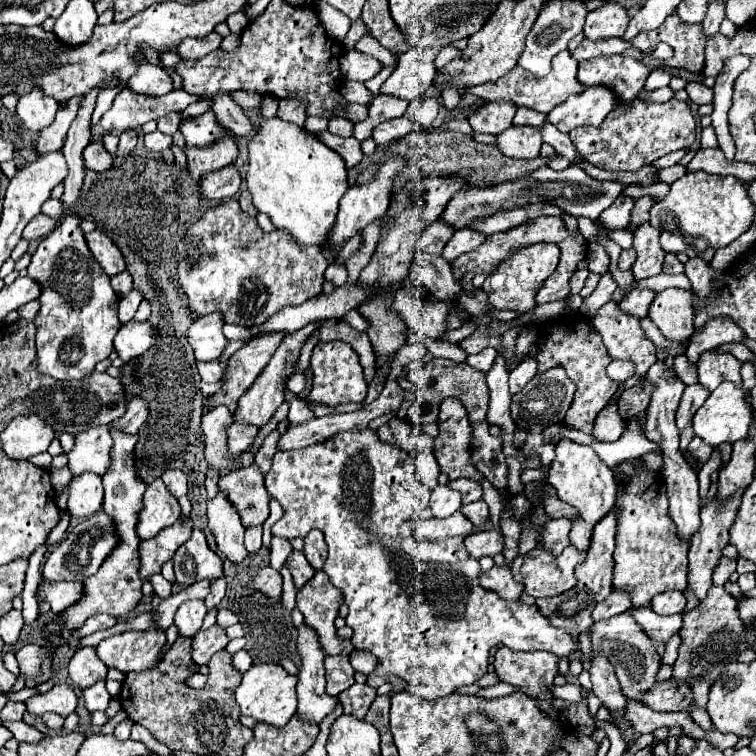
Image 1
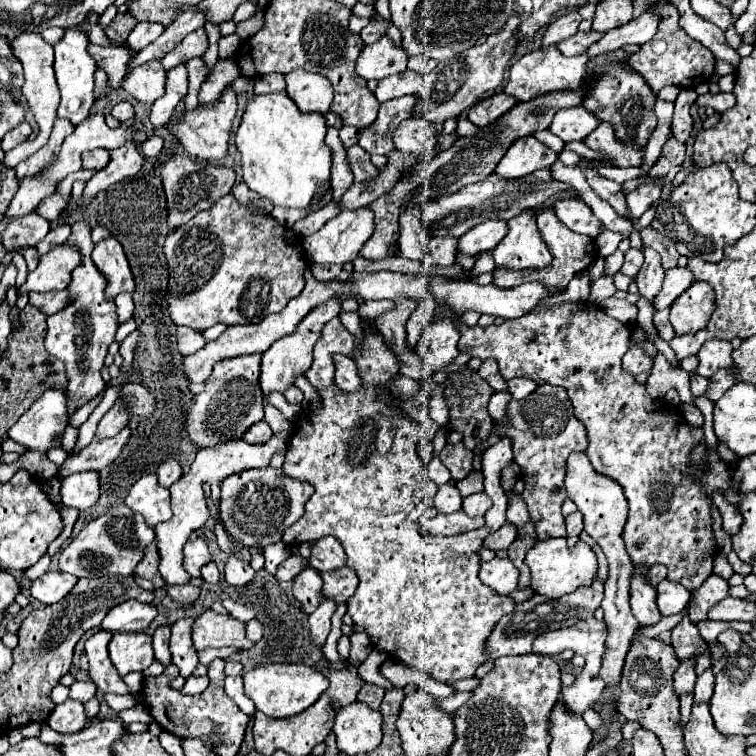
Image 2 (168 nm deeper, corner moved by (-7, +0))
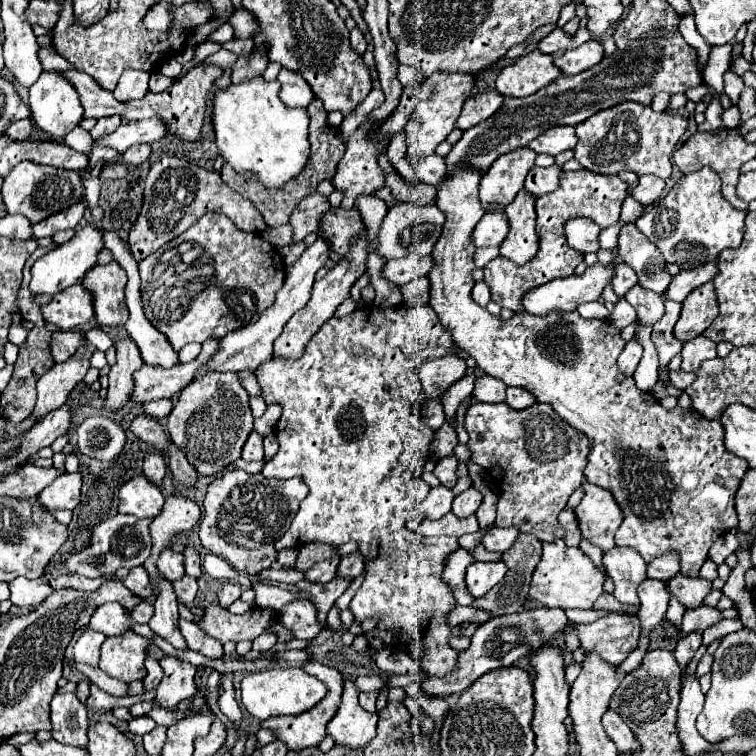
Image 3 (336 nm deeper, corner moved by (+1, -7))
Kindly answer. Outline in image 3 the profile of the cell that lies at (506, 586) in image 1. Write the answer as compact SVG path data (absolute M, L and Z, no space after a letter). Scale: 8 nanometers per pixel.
M503 561L497 563L473 563L467 567L467 589L473 597L483 597L491 587L495 587L507 573Z

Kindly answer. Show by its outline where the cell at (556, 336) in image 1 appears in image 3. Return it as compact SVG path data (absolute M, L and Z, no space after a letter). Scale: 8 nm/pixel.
M463 169L459 173L455 173L455 177L451 177L449 181L445 181L437 193L437 207L443 209L443 213L447 213L447 221L445 221L445 227L443 227L443 233L439 237L439 241L435 243L433 247L433 259L435 259L435 267L431 269L431 273L427 275L429 277L429 283L431 283L431 289L429 289L429 305L435 309L435 313L439 315L439 321L443 323L443 327L451 333L457 349L465 351L469 357L473 357L477 361L477 365L491 377L503 381L507 387L515 385L515 387L523 387L527 389L539 403L549 403L571 427L575 427L577 431L585 433L587 439L589 439L589 457L587 457L587 467L585 467L585 479L589 483L595 483L607 491L613 493L613 497L617 499L625 519L623 523L619 525L617 533L615 533L615 543L619 547L631 547L635 551L639 551L639 555L645 559L645 563L651 563L651 559L663 555L663 553L677 553L679 555L679 563L681 563L681 569L679 573L683 573L685 577L697 577L699 575L699 569L701 565L707 561L707 553L713 545L713 541L727 533L729 529L735 529L739 519L737 519L737 513L735 513L735 493L739 489L739 481L741 477L745 477L749 465L747 461L731 455L725 451L723 447L723 427L719 425L719 421L707 421L707 419L701 419L699 413L689 413L685 409L681 409L679 405L675 409L665 409L661 407L661 403L653 397L653 393L645 393L645 391L639 391L637 385L635 385L635 379L633 377L627 377L623 373L619 373L617 369L617 357L619 353L623 351L625 347L625 341L621 339L619 335L619 329L615 329L607 319L583 319L577 311L571 311L571 313L551 313L551 315L545 315L545 317L535 317L535 315L529 315L529 313L515 313L511 321L501 321L499 317L491 317L485 307L479 307L473 299L471 299L471 289L475 285L473 281L473 271L475 271L475 263L473 263L473 253L475 253L475 245L471 241L471 231L473 227L477 225L477 221L485 215L481 203L479 203L479 179L481 175L475 173L473 169Z

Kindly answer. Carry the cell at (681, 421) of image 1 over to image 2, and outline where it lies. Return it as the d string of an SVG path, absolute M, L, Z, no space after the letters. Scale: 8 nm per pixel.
M693 374L691 376L691 392L693 392L693 396L705 396L707 382L709 382L709 378L703 378L699 374Z

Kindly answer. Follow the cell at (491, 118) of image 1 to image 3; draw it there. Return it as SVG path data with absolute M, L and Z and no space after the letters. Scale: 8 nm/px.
M483 91L481 95L475 93L463 105L463 111L457 119L457 127L463 131L475 127L477 123L491 117L501 107L501 103L503 103L503 97L497 91Z

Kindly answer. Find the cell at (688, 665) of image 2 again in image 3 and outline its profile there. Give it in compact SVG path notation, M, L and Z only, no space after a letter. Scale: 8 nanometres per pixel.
M689 633L689 635L683 635L679 641L677 641L677 649L675 649L675 659L677 659L677 663L679 663L679 667L681 669L685 669L689 663L691 663L691 659L693 659L693 655L695 655L695 651L701 647L701 633Z

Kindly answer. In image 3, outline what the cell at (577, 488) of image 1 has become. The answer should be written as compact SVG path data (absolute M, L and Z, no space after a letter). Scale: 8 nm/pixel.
M583 481L583 499L575 507L575 517L581 529L583 539L587 539L591 545L603 549L615 547L615 531L619 523L623 521L623 513L615 501L615 497L589 481Z

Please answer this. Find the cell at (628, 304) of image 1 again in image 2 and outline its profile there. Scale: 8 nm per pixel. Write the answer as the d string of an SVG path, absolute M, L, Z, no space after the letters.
M671 268L671 270L667 270L663 290L661 290L659 298L655 298L655 302L653 302L655 310L669 308L693 282L695 282L695 278L693 278L693 272L689 268Z

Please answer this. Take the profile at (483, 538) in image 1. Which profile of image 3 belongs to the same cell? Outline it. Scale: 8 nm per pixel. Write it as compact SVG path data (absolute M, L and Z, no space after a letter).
M493 527L485 537L483 537L483 547L487 551L507 551L515 539L519 535L519 529L515 527L507 527L507 529L501 529L501 527Z

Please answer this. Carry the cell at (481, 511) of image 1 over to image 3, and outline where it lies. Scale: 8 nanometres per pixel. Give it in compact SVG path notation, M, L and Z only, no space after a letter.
M469 487L467 491L463 491L461 495L455 497L451 511L457 517L469 517L469 515L473 515L477 511L477 507L481 505L481 501L483 501L483 495L479 491L475 491L473 487Z

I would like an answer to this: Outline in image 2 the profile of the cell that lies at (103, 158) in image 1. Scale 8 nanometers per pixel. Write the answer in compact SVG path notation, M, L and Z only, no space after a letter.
M91 150L87 154L83 154L83 168L93 168L93 170L101 170L103 166L107 166L107 158L109 158L109 150Z

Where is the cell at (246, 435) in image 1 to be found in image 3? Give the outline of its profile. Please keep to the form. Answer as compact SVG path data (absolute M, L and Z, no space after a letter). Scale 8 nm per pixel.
M253 431L249 435L249 439L245 441L245 445L243 445L241 457L245 461L263 461L263 457L265 457L265 453L263 453L263 435Z

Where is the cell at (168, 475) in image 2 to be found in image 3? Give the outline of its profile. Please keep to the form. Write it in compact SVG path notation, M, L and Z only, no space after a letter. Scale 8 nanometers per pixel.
M157 453L147 455L145 461L143 461L143 475L151 483L161 485L163 479L165 479L165 475L167 475L167 463L165 463L165 459L161 455L157 455Z

